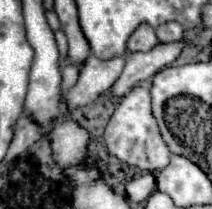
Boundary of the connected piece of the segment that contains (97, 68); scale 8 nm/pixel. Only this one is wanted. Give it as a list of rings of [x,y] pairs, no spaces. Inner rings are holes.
[[[94,54],[82,64],[78,82],[62,94],[62,102],[68,106],[68,112],[92,104],[104,92],[108,92],[124,68],[124,56],[114,56],[110,60],[96,58]]]

